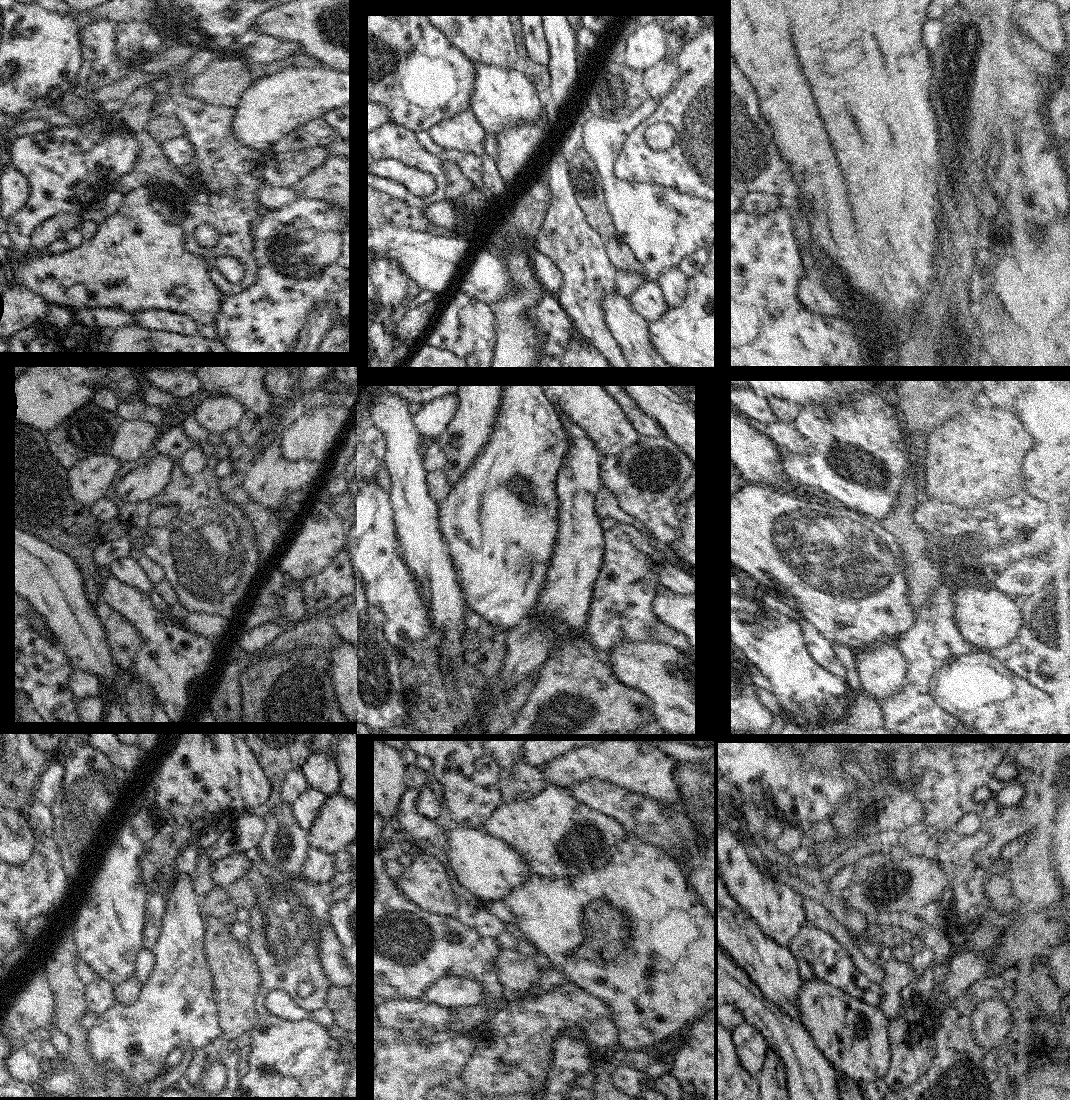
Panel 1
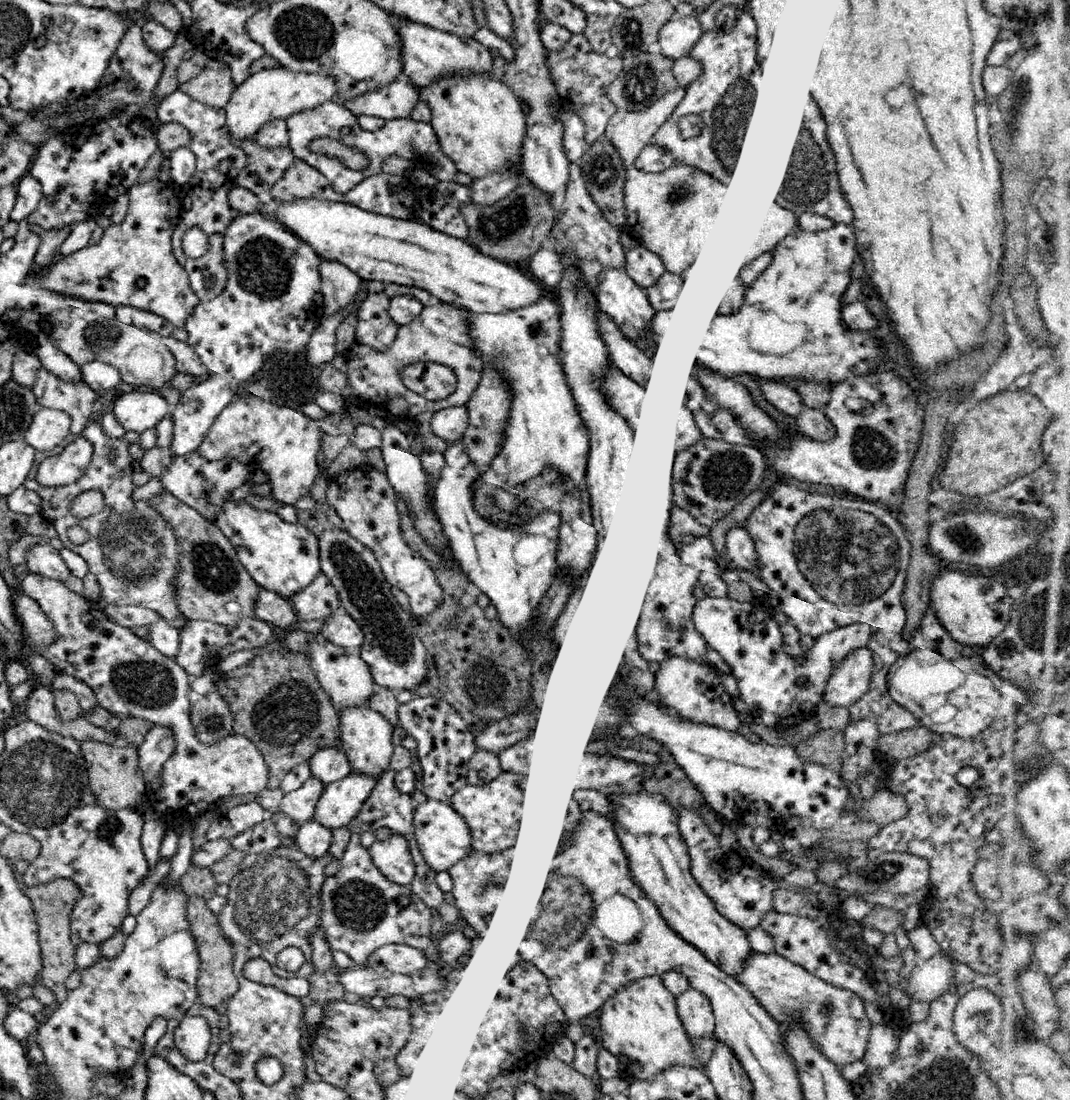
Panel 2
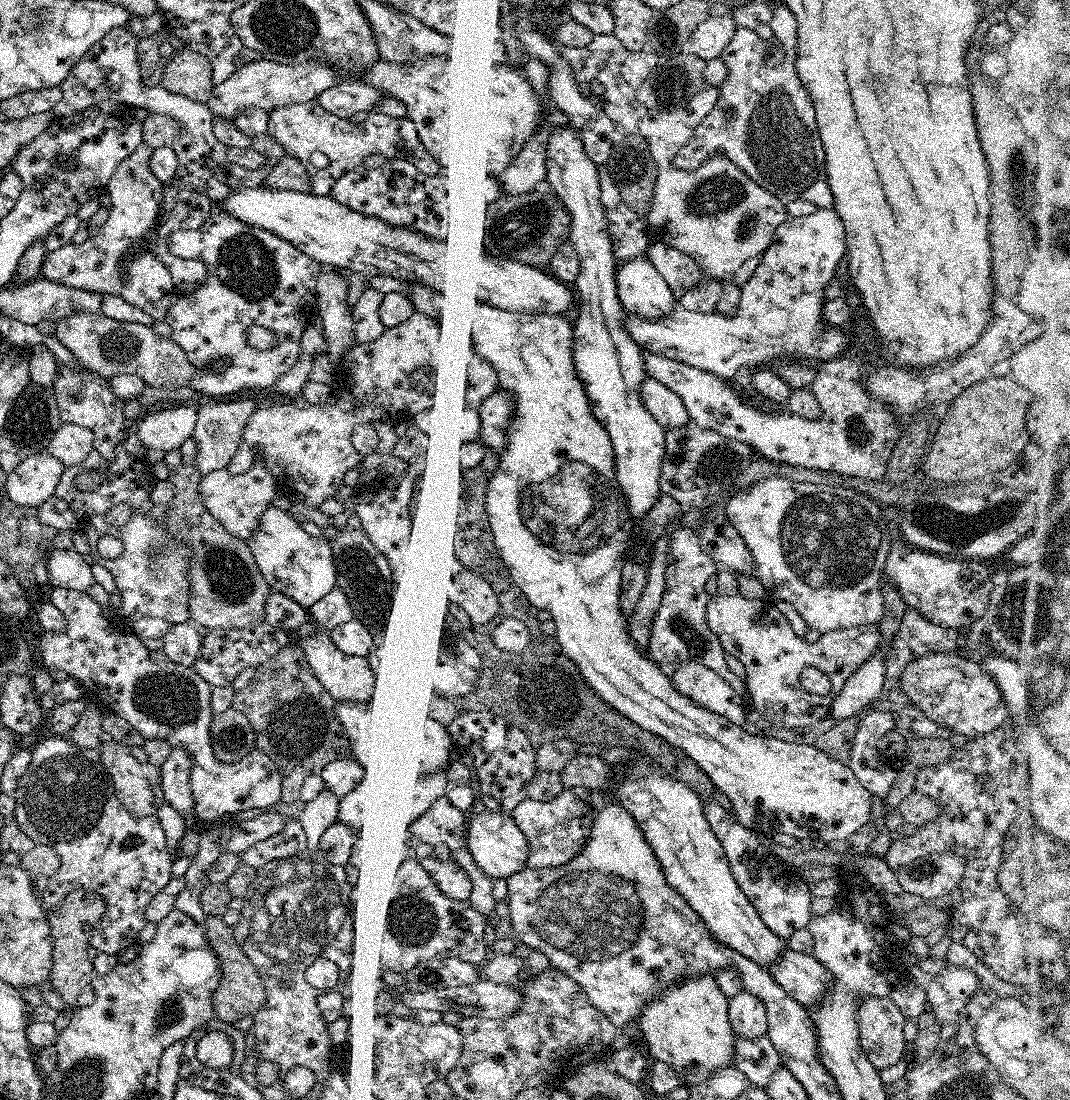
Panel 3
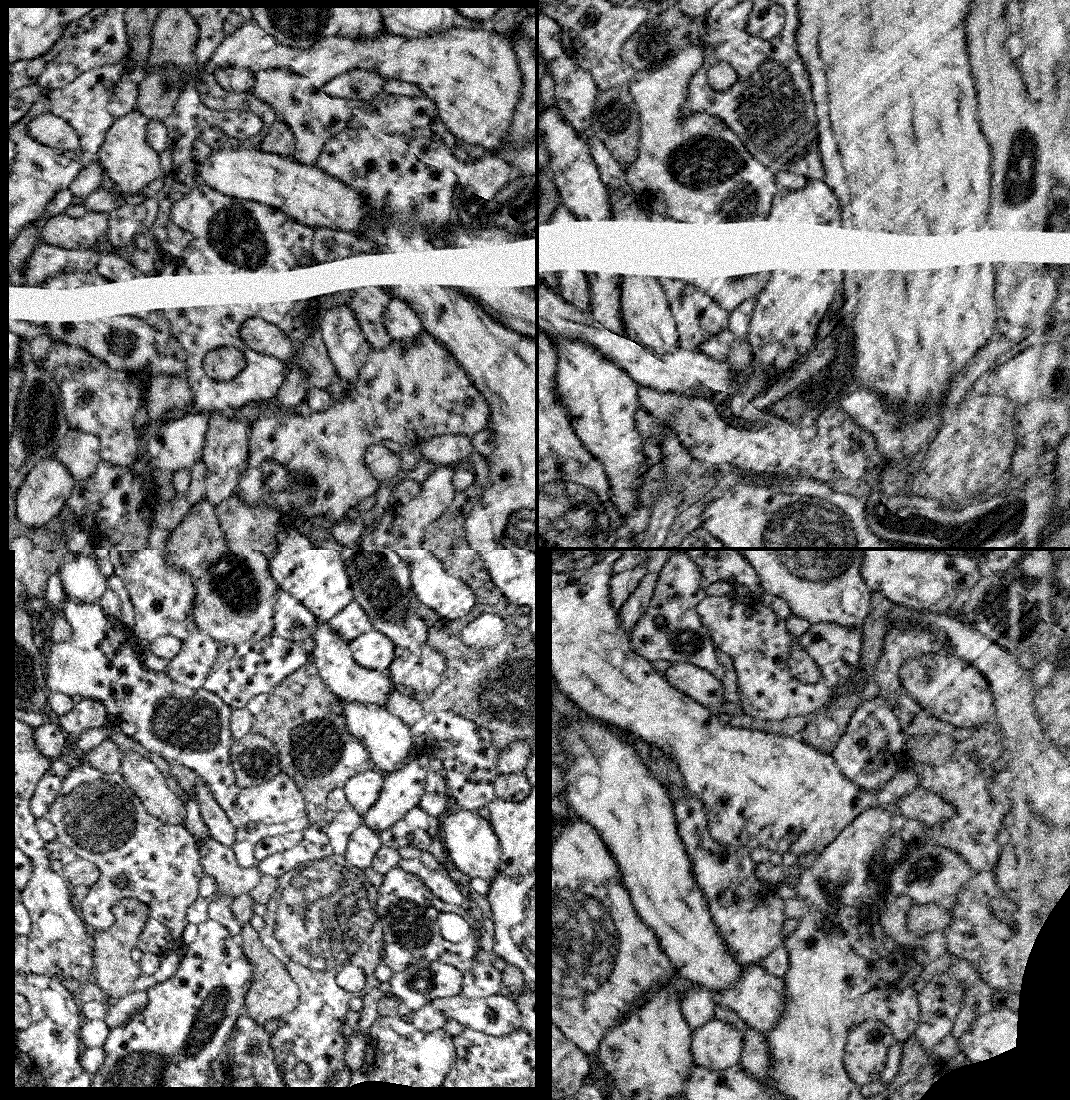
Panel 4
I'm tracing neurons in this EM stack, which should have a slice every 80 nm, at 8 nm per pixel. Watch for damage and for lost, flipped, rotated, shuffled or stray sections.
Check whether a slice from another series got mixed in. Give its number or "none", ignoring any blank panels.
none

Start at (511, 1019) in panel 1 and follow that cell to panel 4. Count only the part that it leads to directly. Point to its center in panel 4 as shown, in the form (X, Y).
(488, 1071)

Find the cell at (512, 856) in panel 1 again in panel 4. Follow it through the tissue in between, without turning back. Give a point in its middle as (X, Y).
(468, 841)

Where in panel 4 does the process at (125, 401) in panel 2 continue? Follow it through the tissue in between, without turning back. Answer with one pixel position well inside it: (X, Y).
(174, 445)

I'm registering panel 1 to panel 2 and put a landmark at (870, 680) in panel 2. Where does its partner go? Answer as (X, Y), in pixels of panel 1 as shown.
(912, 684)

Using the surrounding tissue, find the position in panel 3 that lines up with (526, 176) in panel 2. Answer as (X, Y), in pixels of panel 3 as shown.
(549, 178)

